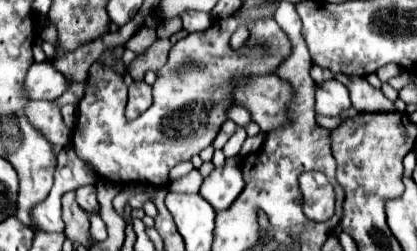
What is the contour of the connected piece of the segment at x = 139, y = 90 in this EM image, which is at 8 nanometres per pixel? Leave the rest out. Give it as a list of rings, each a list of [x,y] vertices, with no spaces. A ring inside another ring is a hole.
[[[133,82],[129,86],[129,104],[127,104],[127,118],[133,120],[141,116],[153,102],[153,92],[151,86],[145,82]]]

